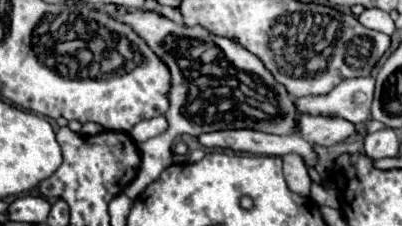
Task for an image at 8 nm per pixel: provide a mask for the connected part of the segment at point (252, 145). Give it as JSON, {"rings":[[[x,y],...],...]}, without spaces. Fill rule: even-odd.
{"rings":[[[239,128],[239,130],[217,130],[209,134],[201,134],[199,142],[207,148],[231,148],[237,152],[251,152],[261,156],[285,156],[285,154],[299,154],[307,160],[307,164],[315,166],[317,156],[311,150],[311,144],[305,142],[299,134],[285,134],[275,136],[259,130]]]}

